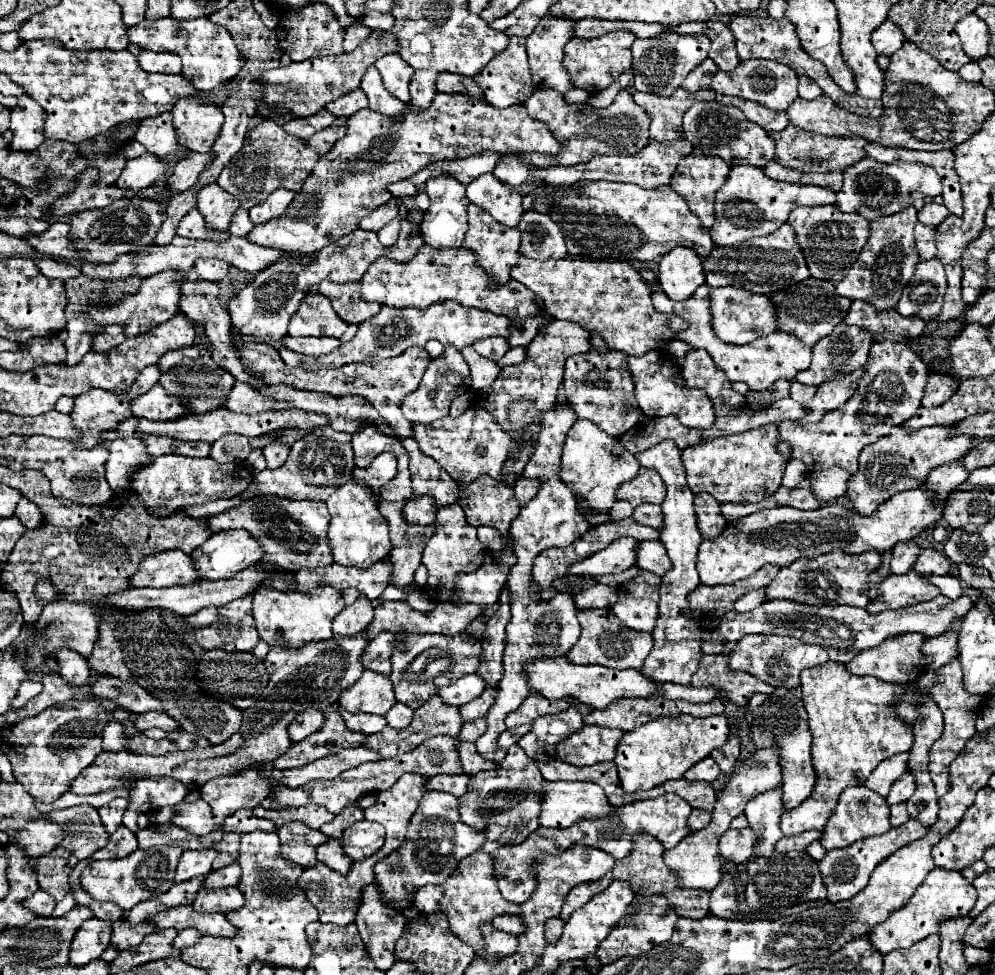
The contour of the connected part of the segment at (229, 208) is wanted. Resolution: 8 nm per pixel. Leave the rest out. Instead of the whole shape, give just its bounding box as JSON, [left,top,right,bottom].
[197,183,239,231]

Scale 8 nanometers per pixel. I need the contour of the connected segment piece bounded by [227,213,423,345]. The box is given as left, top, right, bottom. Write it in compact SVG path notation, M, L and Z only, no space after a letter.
M407 213L401 219L399 239L391 247L381 245L375 231L357 229L357 231L341 237L341 241L337 241L337 245L327 245L325 249L321 249L317 253L317 261L309 261L309 265L297 265L297 261L285 261L285 257L281 257L281 261L277 261L277 265L271 265L269 269L259 271L255 275L255 279L249 285L245 285L235 295L235 299L229 301L227 309L231 315L231 325L237 331L237 335L241 335L243 339L253 337L255 341L275 345L277 341L281 341L287 335L289 319L299 309L299 303L305 299L305 295L311 287L317 287L325 279L331 283L359 283L361 277L365 275L365 269L369 269L369 265L373 261L377 261L377 257L389 257L397 263L409 261L409 257L413 257L413 253L417 253L417 249L421 245L423 245L423 237L419 233L419 225L413 225L413 221L409 221L409 213Z

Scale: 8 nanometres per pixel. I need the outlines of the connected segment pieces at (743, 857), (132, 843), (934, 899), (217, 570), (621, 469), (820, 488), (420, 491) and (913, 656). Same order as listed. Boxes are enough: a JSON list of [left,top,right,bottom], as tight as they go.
[[719,829,757,863],[95,825,137,859],[869,867,977,955],[191,529,263,581],[561,419,637,511],[809,469,849,501],[401,437,459,507],[845,633,927,683]]

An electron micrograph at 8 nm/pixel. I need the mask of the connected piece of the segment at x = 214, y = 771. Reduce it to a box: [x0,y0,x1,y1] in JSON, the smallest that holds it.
[173,631,369,789]

